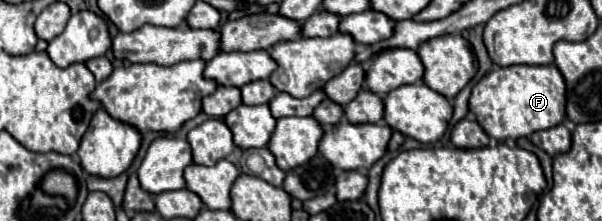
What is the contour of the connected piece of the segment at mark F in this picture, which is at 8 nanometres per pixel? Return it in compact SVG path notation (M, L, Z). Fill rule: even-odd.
M554 64L548 66L506 66L488 72L478 80L470 94L470 112L490 138L522 138L538 130L558 126L566 118L566 86L560 70Z

